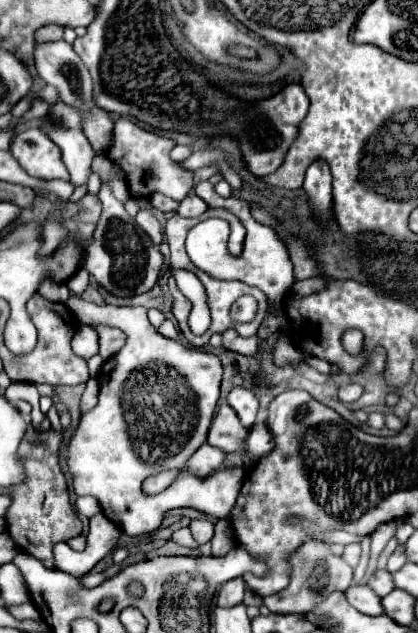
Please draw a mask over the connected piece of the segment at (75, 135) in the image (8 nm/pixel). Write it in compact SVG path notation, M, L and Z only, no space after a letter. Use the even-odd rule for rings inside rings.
M49 122L43 124L43 130L61 148L63 162L71 174L71 184L73 186L87 184L95 152L91 148L89 140L85 138L85 134L81 130L63 130Z

